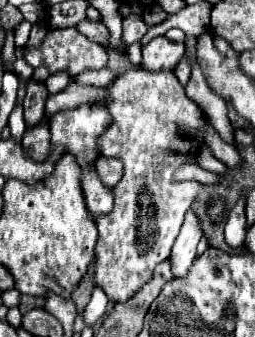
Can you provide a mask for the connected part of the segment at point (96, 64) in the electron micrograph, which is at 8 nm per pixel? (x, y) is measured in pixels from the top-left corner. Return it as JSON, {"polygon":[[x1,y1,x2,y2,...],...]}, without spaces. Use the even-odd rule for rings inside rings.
{"polygon":[[75,27,49,31,41,47,27,47,25,61,33,67,47,65,51,73,69,71,71,77,85,69,101,69,107,65,105,47,89,41]]}

